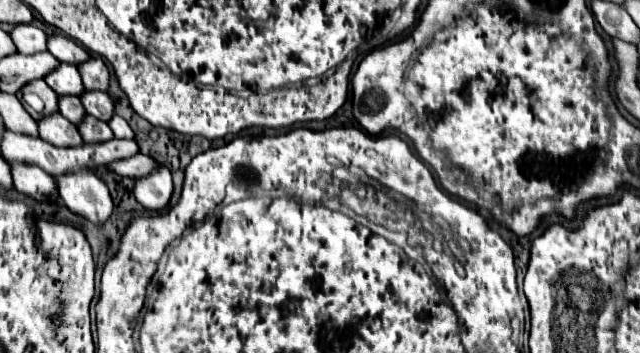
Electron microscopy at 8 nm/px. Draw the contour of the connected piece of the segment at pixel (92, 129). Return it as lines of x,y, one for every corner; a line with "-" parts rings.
91,115
85,117
85,121
79,125
79,131
83,135
83,141
87,141
87,143
111,141
111,137
115,137
107,123
103,123
103,121
99,121
99,119
91,117

